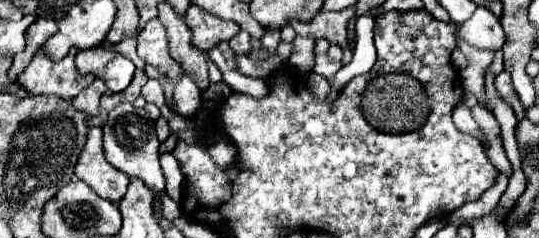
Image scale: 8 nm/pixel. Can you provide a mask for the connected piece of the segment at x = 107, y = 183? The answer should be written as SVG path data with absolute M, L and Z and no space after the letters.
M91 126L89 130L87 144L75 166L75 176L87 182L101 198L119 202L125 196L129 176L107 162L103 152L103 134L97 126Z

